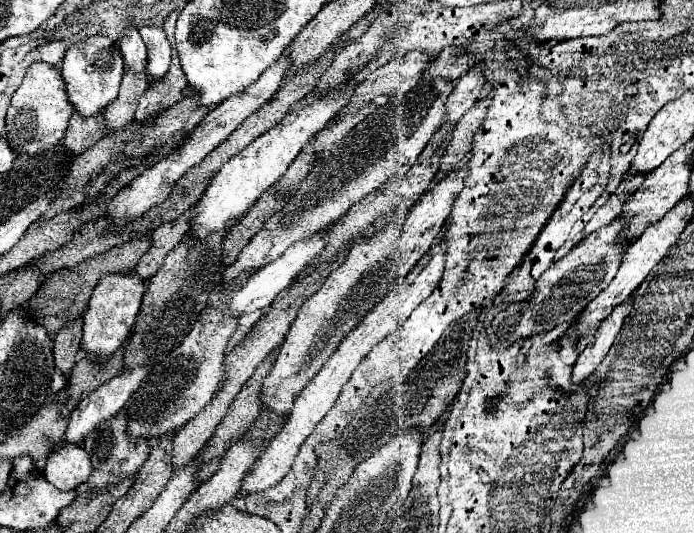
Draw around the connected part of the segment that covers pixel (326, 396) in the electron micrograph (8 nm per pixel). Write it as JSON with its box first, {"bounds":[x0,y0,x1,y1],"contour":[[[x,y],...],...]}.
{"bounds":[242,235,446,493],"contour":[[[440,235],[434,245],[430,247],[430,251],[418,261],[418,265],[406,275],[406,279],[396,285],[366,317],[364,321],[352,329],[348,333],[348,337],[342,341],[342,345],[338,345],[338,349],[334,351],[334,355],[330,355],[330,359],[324,363],[324,367],[318,371],[318,375],[310,381],[310,385],[306,385],[302,389],[302,393],[298,393],[294,407],[290,411],[290,417],[286,421],[286,425],[282,427],[282,431],[278,433],[278,437],[274,437],[274,441],[270,443],[270,449],[266,449],[266,453],[262,453],[262,457],[254,463],[252,473],[242,481],[242,493],[254,493],[254,491],[264,491],[270,485],[276,485],[292,467],[292,461],[300,449],[300,445],[304,443],[304,439],[314,431],[316,423],[330,411],[330,407],[336,403],[340,389],[344,387],[344,383],[350,379],[352,371],[356,369],[356,365],[368,355],[368,351],[380,343],[388,333],[392,333],[400,323],[404,323],[408,319],[408,315],[424,301],[432,295],[434,291],[434,283],[440,283],[442,273],[444,273],[444,263],[446,263],[446,239]]]}

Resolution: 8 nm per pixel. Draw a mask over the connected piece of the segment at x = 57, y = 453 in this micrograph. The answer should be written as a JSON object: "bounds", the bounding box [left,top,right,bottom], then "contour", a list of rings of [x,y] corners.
{"bounds":[44,441,92,491],"contour":[[[64,441],[50,445],[44,477],[56,489],[60,491],[78,489],[78,485],[88,481],[90,473],[92,473],[90,457],[80,445],[70,445]]]}

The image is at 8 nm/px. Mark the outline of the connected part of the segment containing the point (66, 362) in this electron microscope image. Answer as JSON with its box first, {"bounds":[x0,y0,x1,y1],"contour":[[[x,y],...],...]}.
{"bounds":[54,319,82,375],"contour":[[[74,319],[68,327],[62,327],[60,333],[56,333],[54,337],[54,361],[64,375],[72,371],[76,359],[82,355],[80,341],[82,341],[82,319]]]}

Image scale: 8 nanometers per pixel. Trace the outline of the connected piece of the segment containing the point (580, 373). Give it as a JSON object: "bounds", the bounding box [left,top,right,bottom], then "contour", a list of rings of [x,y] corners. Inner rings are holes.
{"bounds":[572,299,632,383],"contour":[[[626,299],[624,303],[614,307],[614,311],[606,317],[606,321],[602,321],[602,325],[596,329],[594,337],[590,337],[590,343],[580,353],[580,357],[578,357],[578,361],[574,365],[574,373],[572,373],[574,383],[582,383],[588,375],[592,375],[592,371],[604,359],[604,355],[608,353],[608,349],[614,343],[616,335],[620,333],[620,327],[622,327],[624,319],[630,313],[630,303],[632,301]]]}

